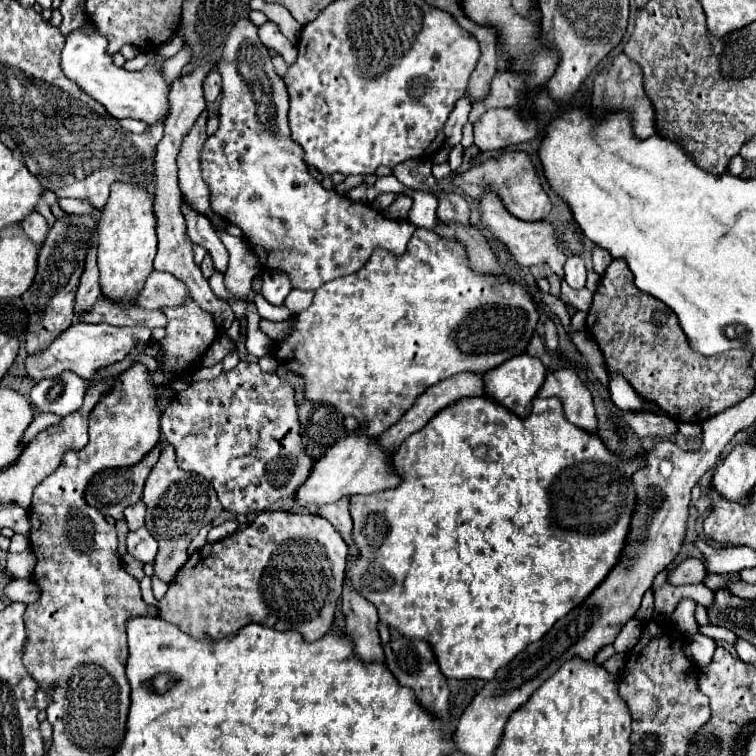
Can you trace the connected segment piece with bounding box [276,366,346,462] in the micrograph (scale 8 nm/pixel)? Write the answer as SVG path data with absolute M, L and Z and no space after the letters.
M280 366L276 370L280 378L292 384L296 392L296 404L298 404L298 418L302 428L302 444L312 458L312 462L318 462L322 454L334 446L338 440L346 438L344 428L344 416L330 404L316 404L312 400L306 400L302 394L302 378L290 372L286 366Z

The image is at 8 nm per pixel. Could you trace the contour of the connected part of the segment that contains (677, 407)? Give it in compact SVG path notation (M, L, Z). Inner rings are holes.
M616 258L610 264L610 268L604 272L598 290L594 292L594 302L588 310L586 328L598 340L608 370L620 372L644 400L658 404L664 410L664 414L668 414L676 422L702 424L704 420L728 410L730 406L740 404L754 390L754 374L750 370L752 352L728 350L728 354L720 354L720 356L696 354L690 348L686 334L680 330L678 318L672 312L672 308L668 308L664 302L636 288L632 272L624 262L624 258Z

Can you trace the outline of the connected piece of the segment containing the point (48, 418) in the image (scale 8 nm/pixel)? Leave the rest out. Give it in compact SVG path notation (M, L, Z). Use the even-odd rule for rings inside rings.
M38 414L38 416L32 420L32 424L28 426L22 444L26 446L26 444L28 444L28 442L38 434L38 432L42 432L46 426L50 426L50 424L58 424L58 422L60 422L58 416L52 416L52 414Z

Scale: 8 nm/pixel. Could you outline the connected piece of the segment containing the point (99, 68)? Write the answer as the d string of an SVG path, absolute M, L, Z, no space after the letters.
M80 34L70 36L66 40L66 46L62 50L62 70L68 78L72 78L88 96L92 96L96 102L100 102L110 116L124 120L124 118L138 118L148 124L154 124L160 118L168 116L168 90L170 84L162 78L160 66L162 60L156 54L156 64L146 66L142 72L128 72L124 68L118 68L112 62L112 56L106 52L108 40L94 34Z

